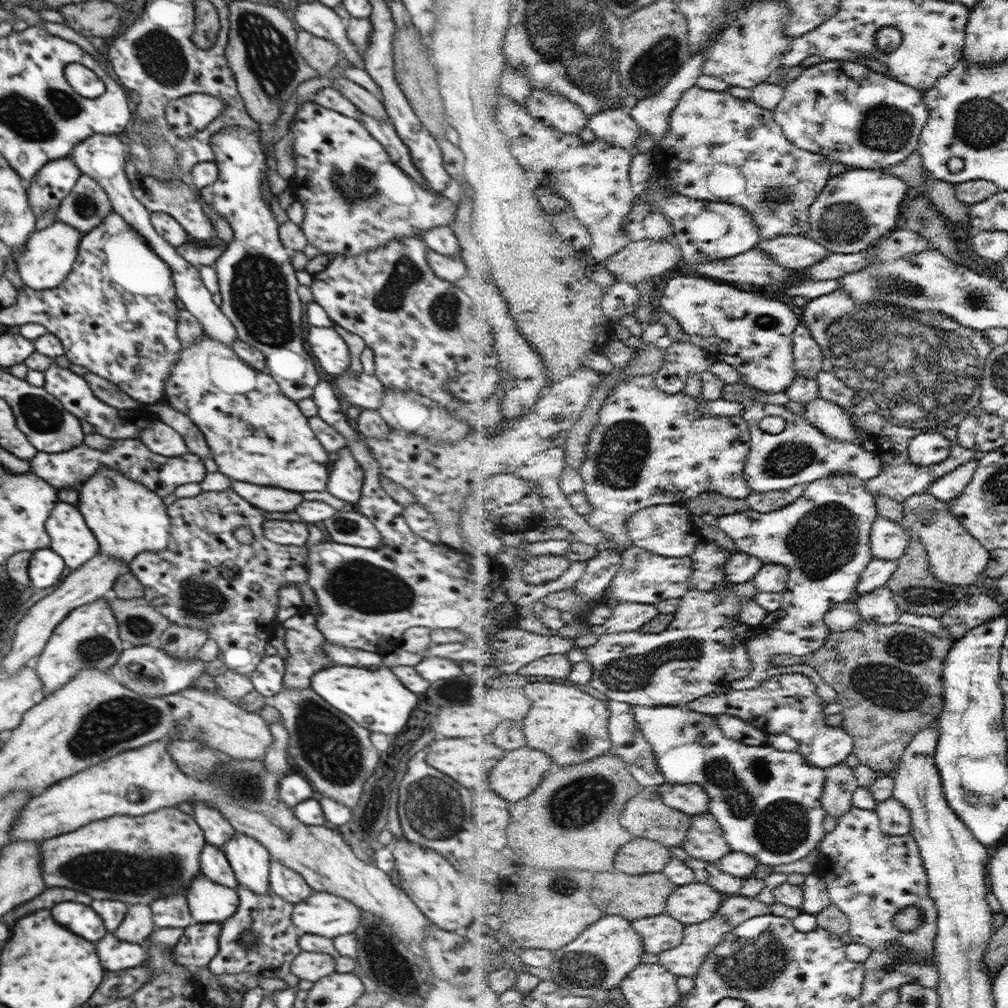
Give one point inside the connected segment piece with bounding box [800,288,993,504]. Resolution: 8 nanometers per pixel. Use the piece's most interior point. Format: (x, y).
(934, 381)

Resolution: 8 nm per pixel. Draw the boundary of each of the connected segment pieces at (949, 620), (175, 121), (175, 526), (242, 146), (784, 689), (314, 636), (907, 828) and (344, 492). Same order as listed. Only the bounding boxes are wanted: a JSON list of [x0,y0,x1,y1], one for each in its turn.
[[940,592,1003,640],[166,93,226,136],[128,490,309,678],[200,127,320,401],[689,673,855,768],[280,613,332,689],[877,796,913,836],[326,448,364,508]]

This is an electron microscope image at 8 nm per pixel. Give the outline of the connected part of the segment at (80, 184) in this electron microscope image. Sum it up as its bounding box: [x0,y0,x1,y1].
[57,174,113,234]

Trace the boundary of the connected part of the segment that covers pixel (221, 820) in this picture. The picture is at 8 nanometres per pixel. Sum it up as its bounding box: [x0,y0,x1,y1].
[192,801,234,851]

